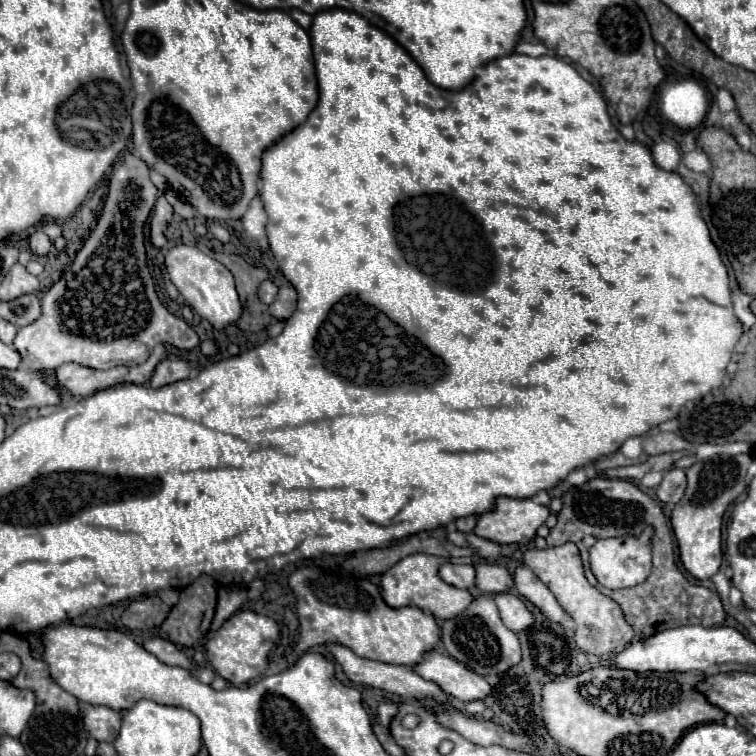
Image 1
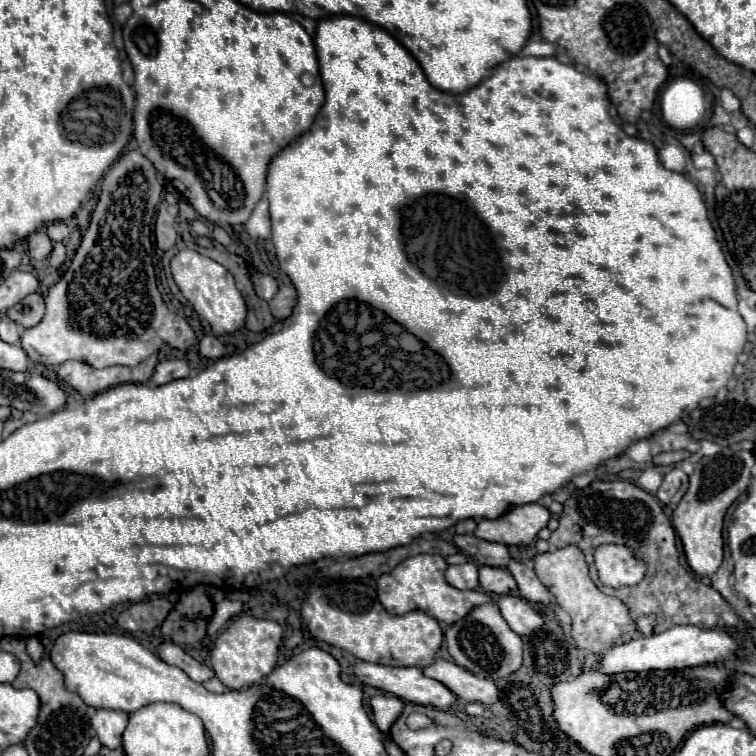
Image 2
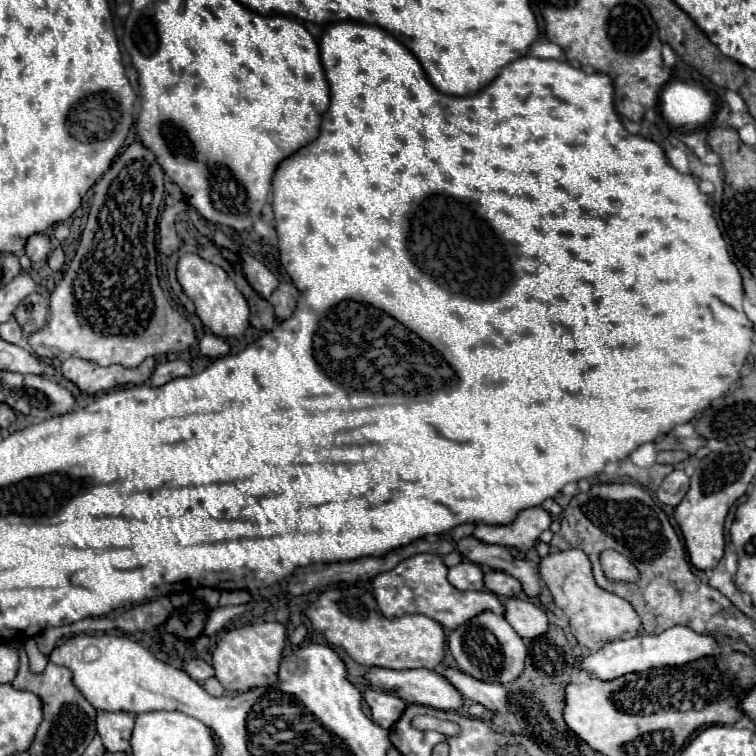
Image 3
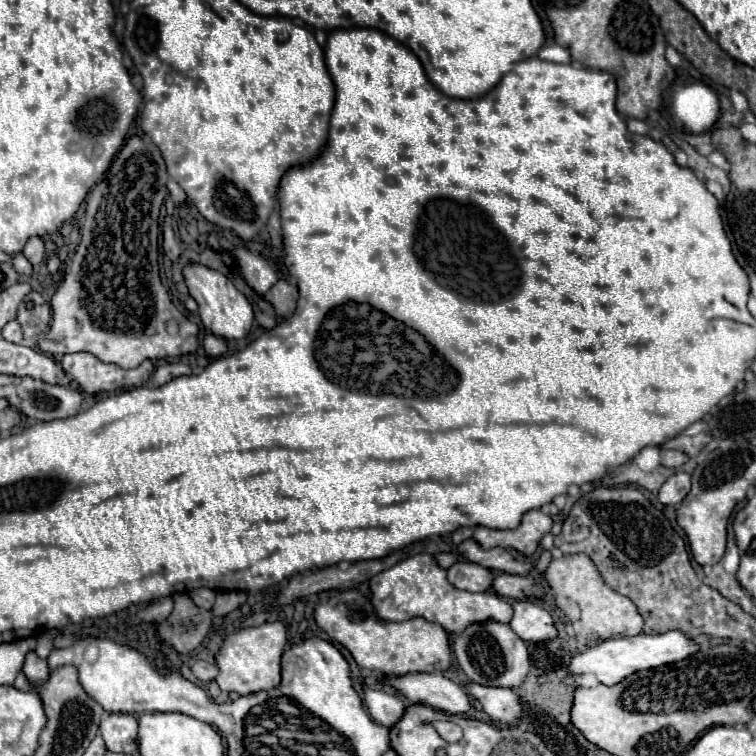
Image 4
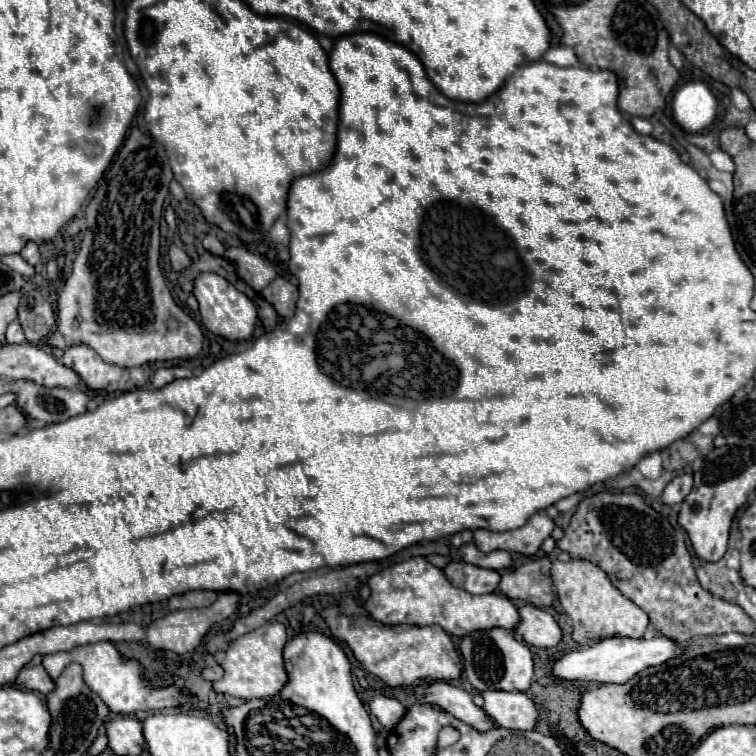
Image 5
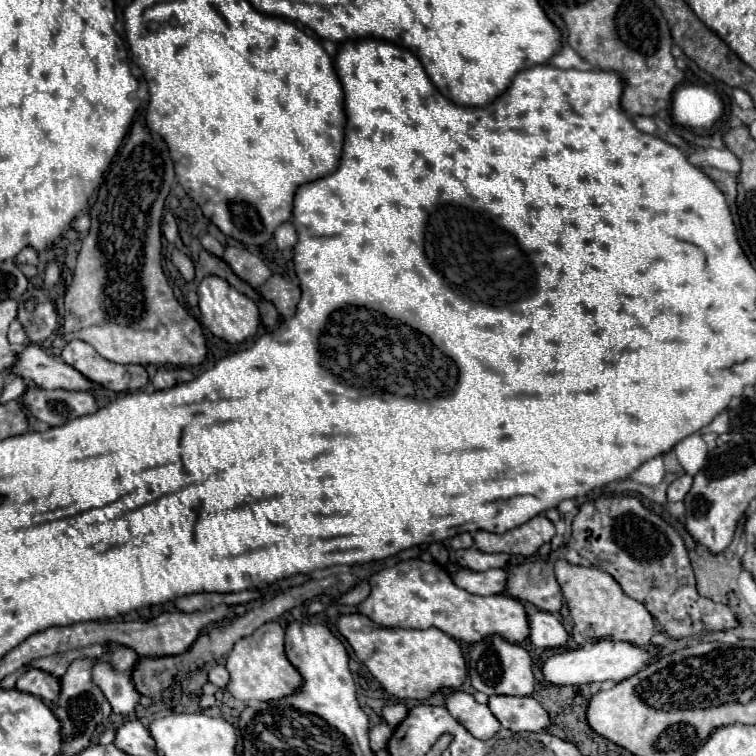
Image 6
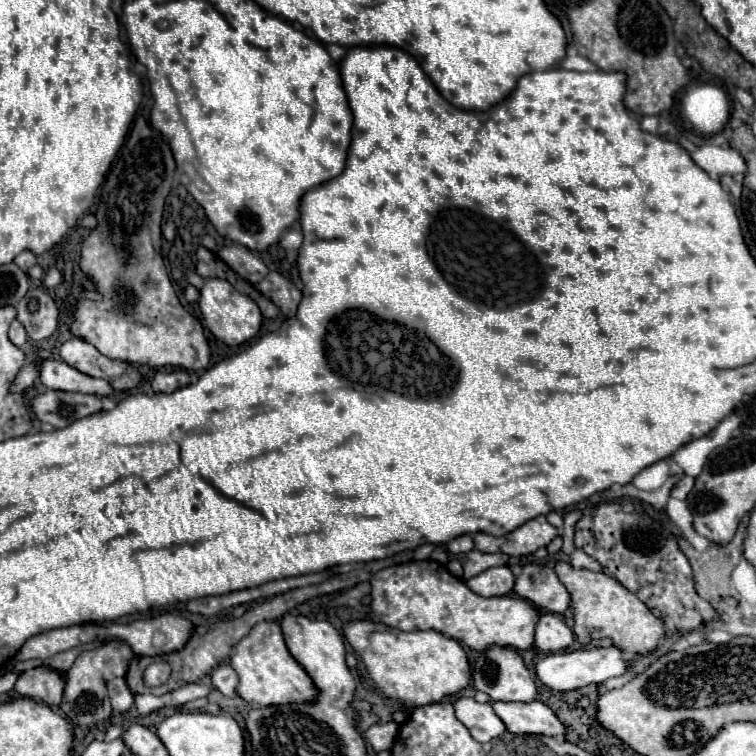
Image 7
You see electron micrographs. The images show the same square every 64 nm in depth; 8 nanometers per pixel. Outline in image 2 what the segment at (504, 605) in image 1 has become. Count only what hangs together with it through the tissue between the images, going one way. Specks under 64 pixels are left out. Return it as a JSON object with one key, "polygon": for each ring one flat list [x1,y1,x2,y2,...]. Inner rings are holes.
{"polygon":[[514,594,498,596,496,604,498,604,506,624,520,636,528,636,542,626,542,616,538,612,534,612,526,600,522,600]]}

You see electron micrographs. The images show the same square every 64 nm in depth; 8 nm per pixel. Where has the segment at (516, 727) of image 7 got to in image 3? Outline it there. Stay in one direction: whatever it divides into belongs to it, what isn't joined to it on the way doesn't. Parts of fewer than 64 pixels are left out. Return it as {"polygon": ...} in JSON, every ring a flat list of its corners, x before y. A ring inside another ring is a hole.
{"polygon":[[442,668,440,674,468,700,478,702,486,706,488,710,500,710,504,712,508,706,508,692,502,684,490,684,476,678,470,678,470,674,464,674,456,668]]}

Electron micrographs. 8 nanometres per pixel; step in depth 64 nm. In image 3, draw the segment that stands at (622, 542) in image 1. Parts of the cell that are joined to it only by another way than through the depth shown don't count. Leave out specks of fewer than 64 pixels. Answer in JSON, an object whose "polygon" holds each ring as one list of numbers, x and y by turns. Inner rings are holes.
{"polygon":[[602,550,600,564,602,564,604,576,612,582,634,582,634,580,638,580,636,566,624,554,618,554,616,550]]}

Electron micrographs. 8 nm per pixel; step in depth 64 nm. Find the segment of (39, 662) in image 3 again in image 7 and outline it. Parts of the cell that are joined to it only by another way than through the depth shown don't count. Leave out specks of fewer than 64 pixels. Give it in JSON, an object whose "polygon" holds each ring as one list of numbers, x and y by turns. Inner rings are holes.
{"polygon":[[34,668,20,674,14,692,40,700,48,706,58,706,64,692,64,674,50,668]]}

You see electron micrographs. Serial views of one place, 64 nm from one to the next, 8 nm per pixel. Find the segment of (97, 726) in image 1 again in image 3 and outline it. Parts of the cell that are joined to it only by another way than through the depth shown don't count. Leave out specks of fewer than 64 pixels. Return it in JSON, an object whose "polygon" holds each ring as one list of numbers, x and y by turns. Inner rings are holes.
{"polygon":[[98,712,96,730,108,752,130,752,130,732,134,716,130,712]]}

